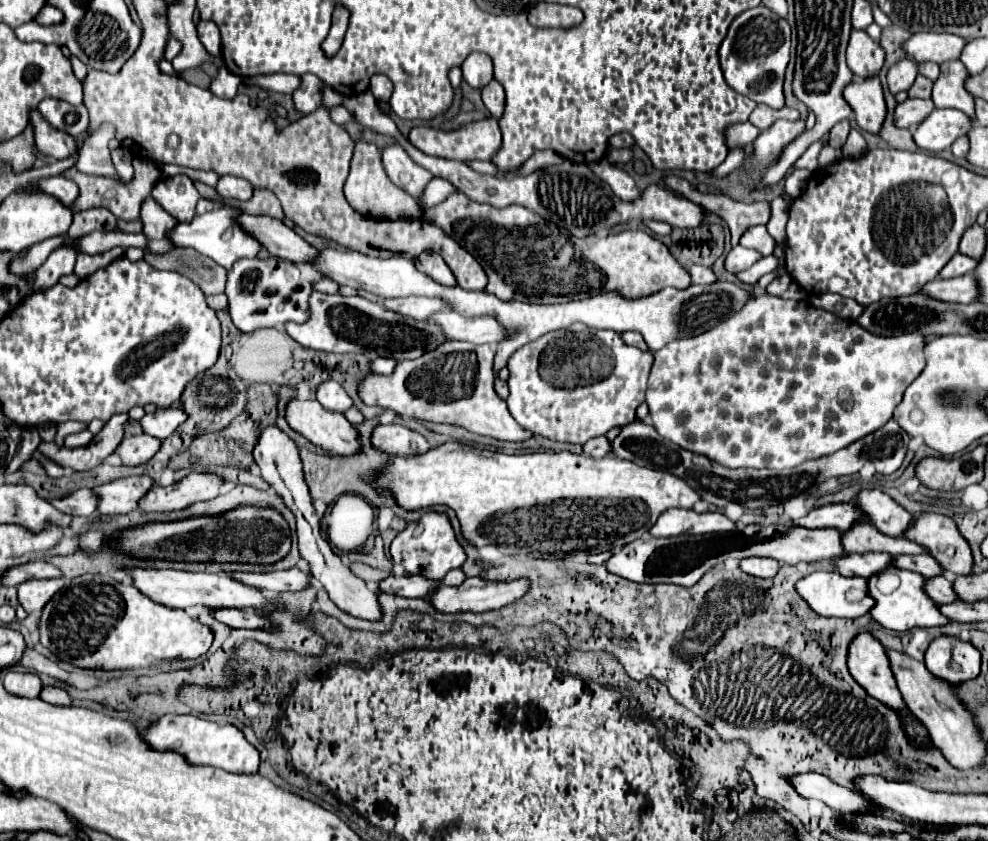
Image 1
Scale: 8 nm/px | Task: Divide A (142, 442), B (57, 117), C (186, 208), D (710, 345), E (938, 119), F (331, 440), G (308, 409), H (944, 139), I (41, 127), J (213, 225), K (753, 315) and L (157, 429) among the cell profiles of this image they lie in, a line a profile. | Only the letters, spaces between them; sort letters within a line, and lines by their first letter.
A
B
C
D K
E H
F G
I
J
L

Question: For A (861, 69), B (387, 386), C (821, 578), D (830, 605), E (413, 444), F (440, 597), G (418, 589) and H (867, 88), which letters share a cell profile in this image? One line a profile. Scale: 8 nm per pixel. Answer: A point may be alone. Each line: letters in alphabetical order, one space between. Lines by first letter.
A
B
C D
E
F
G
H

